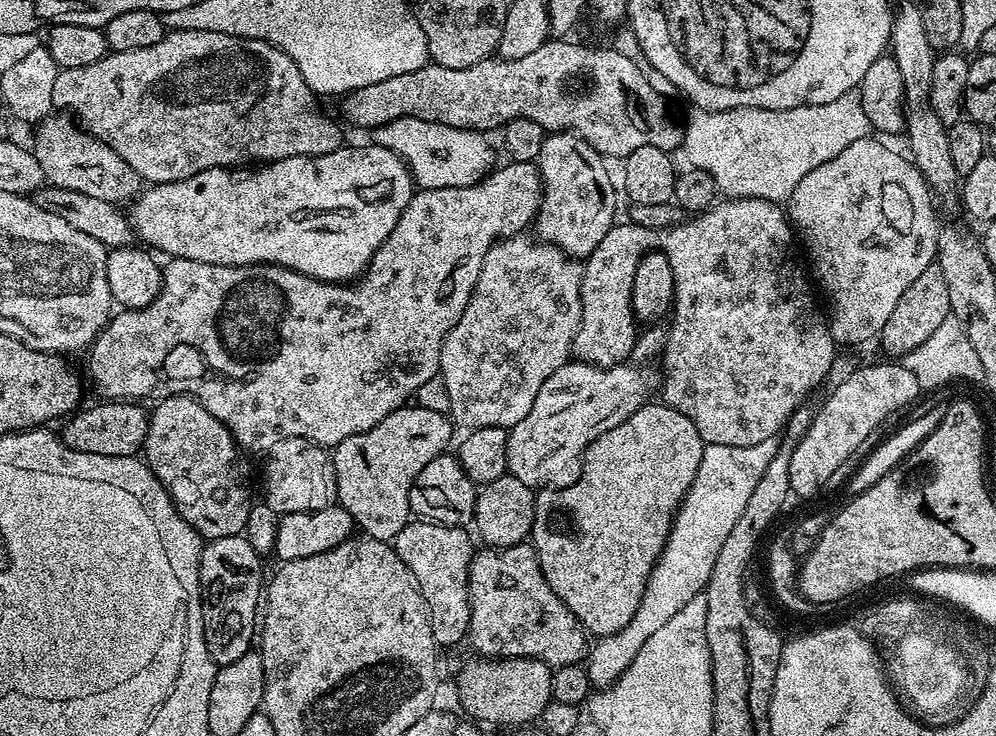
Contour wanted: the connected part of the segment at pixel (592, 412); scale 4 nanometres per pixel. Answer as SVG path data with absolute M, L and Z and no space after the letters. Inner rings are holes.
M632 362L599 368L593 364L564 364L538 390L534 406L514 427L508 429L507 473L535 490L569 488L578 482L584 455L592 443L606 430L614 430L618 422L626 422L634 410L649 403L658 376L648 368L635 368Z

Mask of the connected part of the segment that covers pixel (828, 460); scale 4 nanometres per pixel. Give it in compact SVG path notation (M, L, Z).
M888 362L892 364L872 364L869 368L864 368L864 366L857 367L856 372L854 374L850 374L850 378L846 378L846 382L842 382L842 386L838 386L837 388L831 389L827 394L828 397L824 400L824 405L819 409L818 407L815 409L814 415L812 417L812 421L810 422L810 426L806 430L806 434L801 438L801 440L795 441L792 457L790 458L790 486L792 487L792 492L795 495L800 496L812 496L816 491L819 490L820 487L823 486L824 483L827 482L828 479L831 478L832 475L835 474L836 471L839 470L840 467L843 466L844 463L847 462L848 459L851 458L852 455L855 454L856 451L859 450L860 447L863 446L864 443L867 442L868 439L872 436L872 431L875 430L876 427L879 426L880 423L883 422L887 416L892 416L895 414L899 408L904 408L907 404L912 404L916 400L916 395L922 392L920 387L920 383L918 382L918 378L914 378L914 374L910 374L910 370L907 366L902 362Z

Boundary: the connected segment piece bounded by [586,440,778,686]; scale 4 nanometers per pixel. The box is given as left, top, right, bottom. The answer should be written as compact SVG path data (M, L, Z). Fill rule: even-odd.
M776 440L758 442L758 446L705 444L702 462L698 462L698 474L694 474L690 490L672 517L668 540L652 567L642 602L638 602L638 610L634 610L634 618L630 618L622 630L599 637L587 653L588 680L594 686L613 684L634 660L634 654L642 650L642 645L667 620L674 618L690 598L701 595L708 587L718 550L722 550L722 542L726 542L730 530L734 530L734 522L742 518L742 510L746 510L746 502L750 502L750 494L754 494L758 478L766 474L766 466L770 466L770 458L774 458L777 447Z

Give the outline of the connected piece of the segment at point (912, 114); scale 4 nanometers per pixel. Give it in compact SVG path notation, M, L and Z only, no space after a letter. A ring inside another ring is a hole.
M905 2L901 8L895 9L892 18L892 39L890 54L898 62L898 71L902 74L904 87L904 132L908 136L910 159L916 169L923 174L929 189L937 193L948 192L952 183L957 183L958 174L954 170L954 162L950 158L950 142L947 127L934 114L934 106L930 106L930 78L934 74L934 62L937 53L927 41L927 32L922 26L921 15L911 2Z

